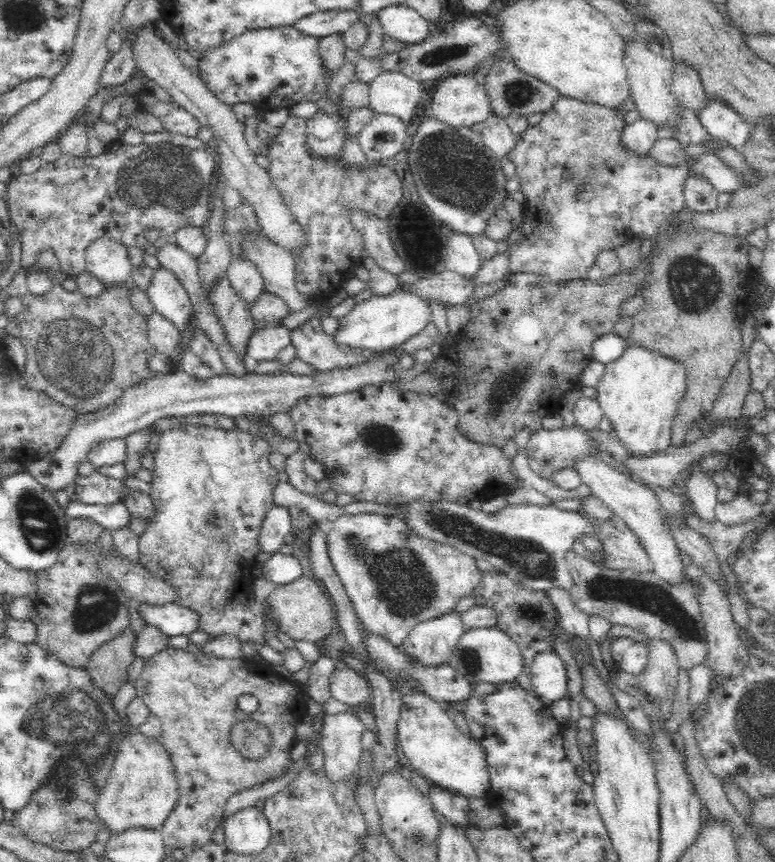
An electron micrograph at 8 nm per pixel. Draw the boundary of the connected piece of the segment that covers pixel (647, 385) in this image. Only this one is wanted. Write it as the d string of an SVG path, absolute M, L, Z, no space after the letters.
M627 344L620 358L605 364L596 390L596 399L605 420L611 423L613 436L628 449L630 457L646 458L670 446L672 420L686 392L686 371L681 362L641 344Z

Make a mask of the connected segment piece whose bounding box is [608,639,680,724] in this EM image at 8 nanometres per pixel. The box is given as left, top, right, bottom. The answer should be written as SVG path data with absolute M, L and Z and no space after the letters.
M650 639L649 641L650 646L647 646L649 662L642 673L631 675L620 670L620 667L615 662L610 664L608 670L611 680L618 688L638 698L639 704L651 724L658 724L658 722L664 722L664 720L669 723L672 718L672 700L674 700L680 666L677 662L674 649L670 647L670 644L664 643L663 640Z

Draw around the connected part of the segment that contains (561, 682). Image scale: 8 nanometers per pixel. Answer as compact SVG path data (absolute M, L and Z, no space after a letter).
M554 651L540 652L534 658L528 676L535 693L548 704L566 698L566 666Z

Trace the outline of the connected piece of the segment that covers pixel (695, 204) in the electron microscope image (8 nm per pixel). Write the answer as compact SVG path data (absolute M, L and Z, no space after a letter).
M690 175L683 187L685 208L701 213L710 212L717 207L719 192L706 179Z

